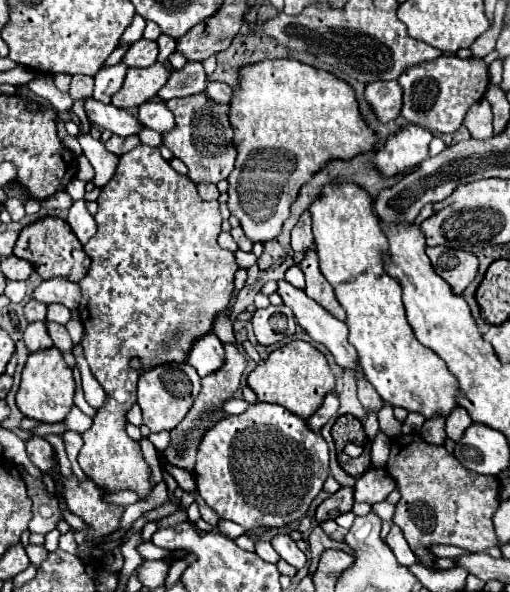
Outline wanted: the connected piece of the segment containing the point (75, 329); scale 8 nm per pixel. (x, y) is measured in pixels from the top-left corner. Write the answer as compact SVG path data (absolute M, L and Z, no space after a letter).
M77 309L71 310L72 318L69 320L68 324L66 324L66 328L70 334L72 339L73 347L78 344L83 337L84 327L80 320L80 316Z

